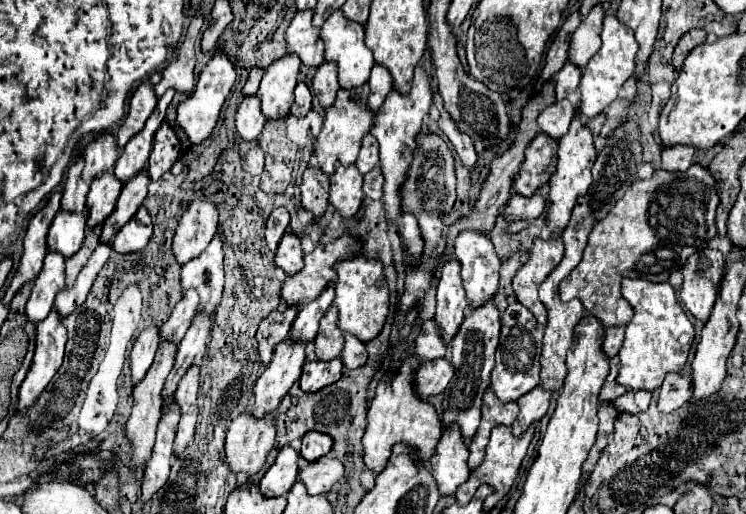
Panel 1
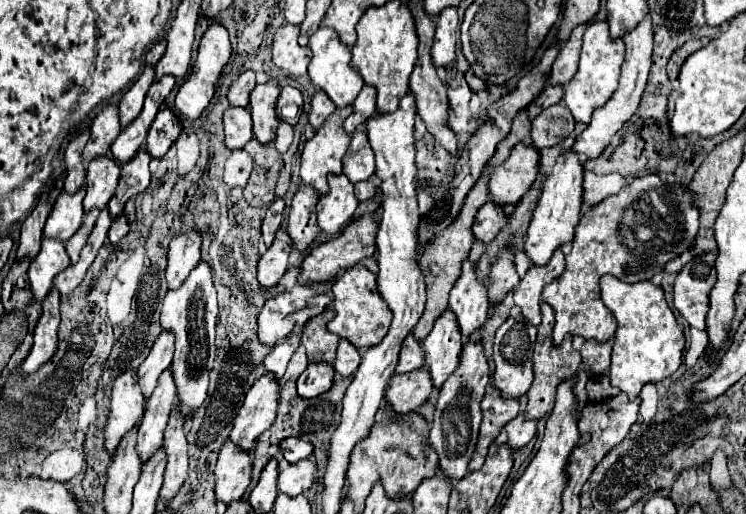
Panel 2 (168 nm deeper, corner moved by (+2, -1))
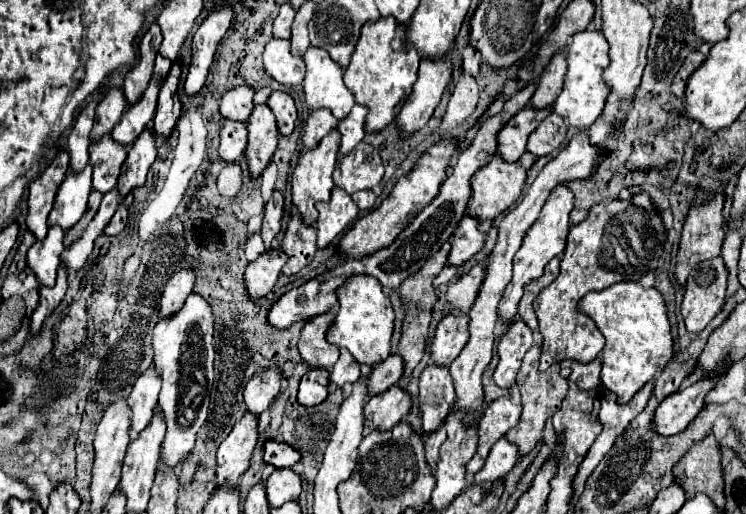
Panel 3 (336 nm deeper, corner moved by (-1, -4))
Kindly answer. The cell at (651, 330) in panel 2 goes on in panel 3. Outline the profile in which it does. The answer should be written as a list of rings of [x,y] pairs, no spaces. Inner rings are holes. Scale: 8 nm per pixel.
[[[619,282],[605,290],[587,292],[579,308],[595,320],[607,340],[601,352],[601,382],[617,394],[619,404],[627,404],[673,358],[673,336],[665,300],[657,288],[643,288],[641,282]]]

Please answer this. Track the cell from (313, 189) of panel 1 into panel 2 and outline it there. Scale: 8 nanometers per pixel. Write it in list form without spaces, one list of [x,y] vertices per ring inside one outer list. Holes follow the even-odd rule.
[[[302,185],[290,205],[286,231],[292,239],[292,249],[300,253],[304,253],[310,247],[310,243],[320,231],[316,225],[316,203],[318,203],[318,193],[312,187]]]

